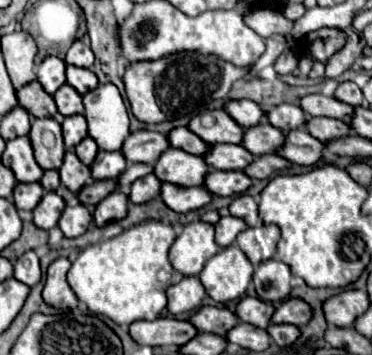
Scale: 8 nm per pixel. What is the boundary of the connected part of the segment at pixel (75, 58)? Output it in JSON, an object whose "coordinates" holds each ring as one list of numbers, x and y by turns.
{"coordinates":[[76,40,68,54,66,54,66,64,72,64,72,66,80,66,80,68,90,68,94,64,94,52,90,50,90,46,86,46,84,42]]}

